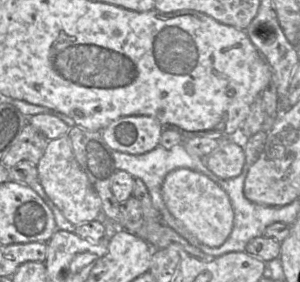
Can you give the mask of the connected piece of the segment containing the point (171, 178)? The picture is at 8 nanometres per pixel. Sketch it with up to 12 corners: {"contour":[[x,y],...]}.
{"contour":[[200,172],[166,175],[171,215],[220,247],[234,225],[228,194]]}

